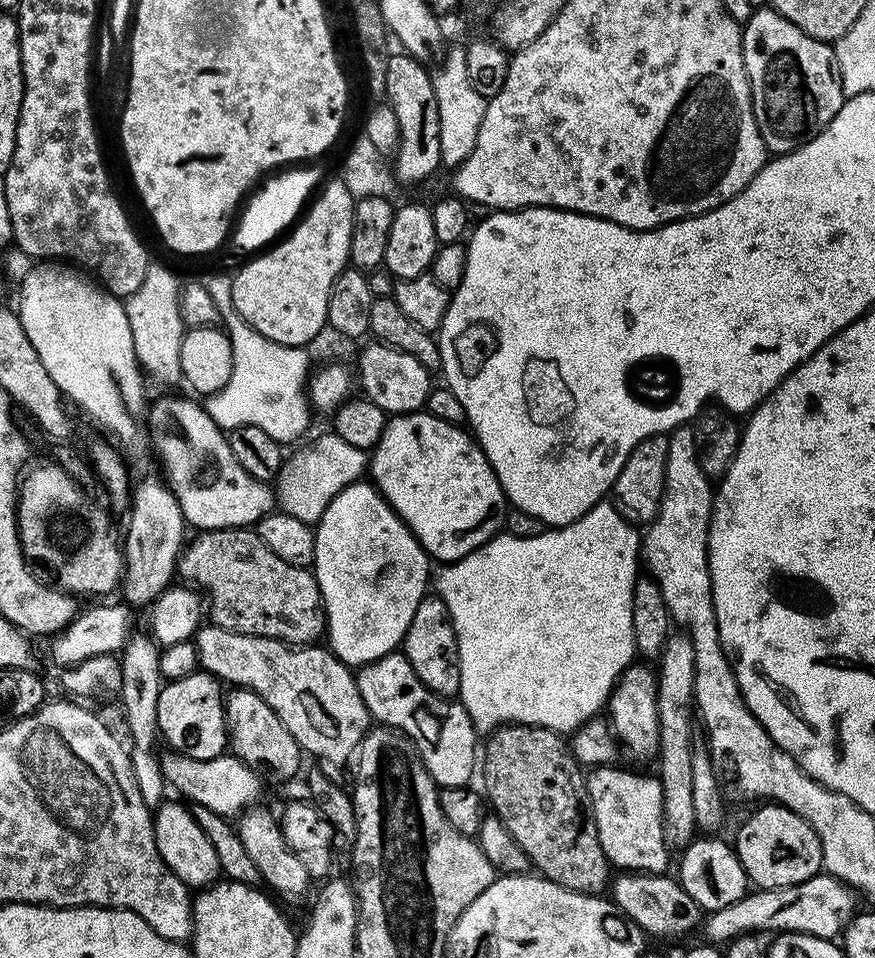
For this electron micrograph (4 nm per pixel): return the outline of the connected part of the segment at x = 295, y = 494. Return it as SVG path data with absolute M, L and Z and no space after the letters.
M330 438L316 440L300 448L292 457L283 461L274 484L274 496L280 499L279 511L290 514L302 522L315 525L322 518L326 506L346 486L357 483L366 472L366 452L356 449L349 442Z

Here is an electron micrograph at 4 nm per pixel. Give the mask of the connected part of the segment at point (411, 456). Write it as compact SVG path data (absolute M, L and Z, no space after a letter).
M427 410L405 412L404 415L392 416L391 419L387 421L385 429L382 430L381 440L378 441L376 447L370 452L371 483L375 484L376 489L384 496L385 502L402 517L404 525L416 535L417 542L423 546L429 557L431 557L433 561L440 560L439 562L461 560L466 554L478 550L478 546L482 546L501 531L502 525L505 523L505 515L510 508L508 501L504 499L504 491L498 482L498 478L490 471L487 463L456 464L456 431L458 431L457 425L448 424L442 418L433 416L432 413Z

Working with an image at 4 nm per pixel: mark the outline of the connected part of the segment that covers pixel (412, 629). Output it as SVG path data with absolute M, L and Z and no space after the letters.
M424 595L422 602L418 602L418 610L414 610L414 618L410 618L410 626L402 634L402 640L404 656L410 666L414 666L414 674L418 674L421 682L441 698L455 697L460 690L460 655L450 610L446 610L446 602L442 602L440 596Z

